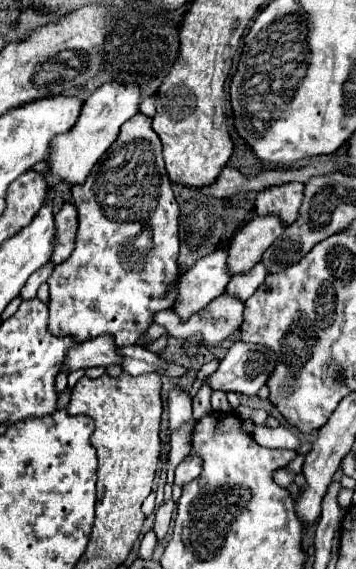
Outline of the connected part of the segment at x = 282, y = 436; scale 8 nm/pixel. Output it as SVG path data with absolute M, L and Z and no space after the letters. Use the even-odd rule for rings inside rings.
M256 426L252 436L256 438L256 442L260 446L266 448L290 448L296 450L298 448L298 438L288 430L288 428L266 428L266 426Z

